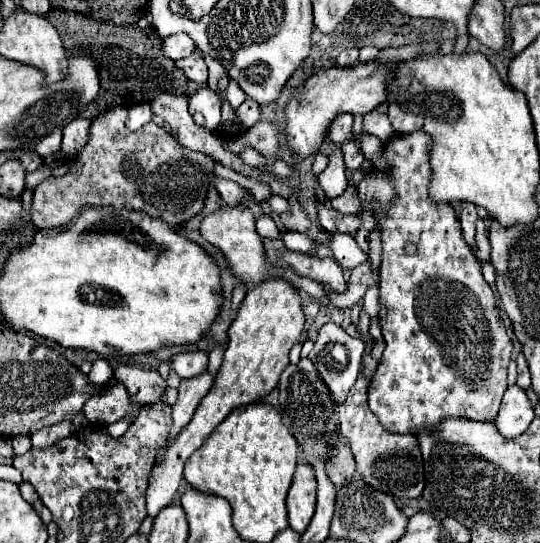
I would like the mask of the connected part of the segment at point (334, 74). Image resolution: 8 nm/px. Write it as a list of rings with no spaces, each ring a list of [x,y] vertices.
[[[367,62],[367,64],[357,64],[355,68],[329,68],[329,70],[319,70],[317,74],[309,76],[305,80],[303,86],[299,86],[291,100],[287,102],[283,114],[285,114],[285,138],[287,138],[287,148],[293,152],[295,158],[309,158],[313,154],[319,152],[321,144],[327,140],[327,134],[329,134],[329,126],[331,122],[335,120],[335,116],[339,114],[347,114],[351,112],[353,116],[355,114],[367,114],[369,110],[373,110],[375,106],[379,106],[381,102],[385,102],[385,78],[387,78],[387,72],[389,72],[389,66],[393,64],[381,64],[377,66],[375,62]]]

